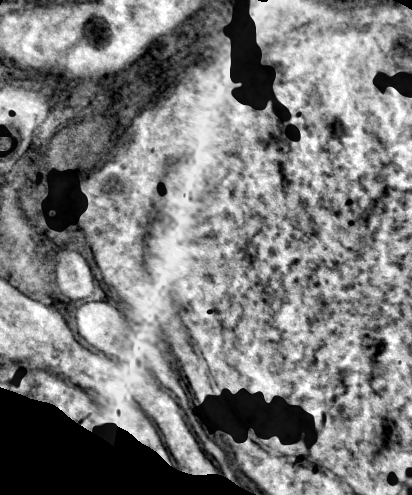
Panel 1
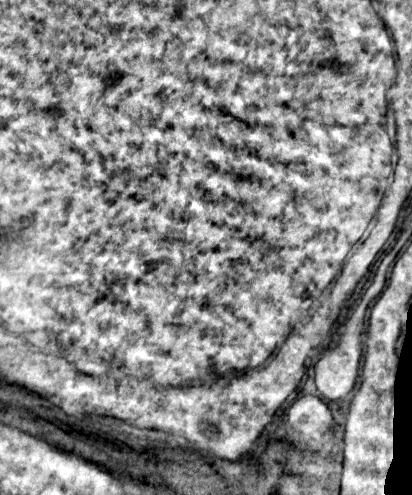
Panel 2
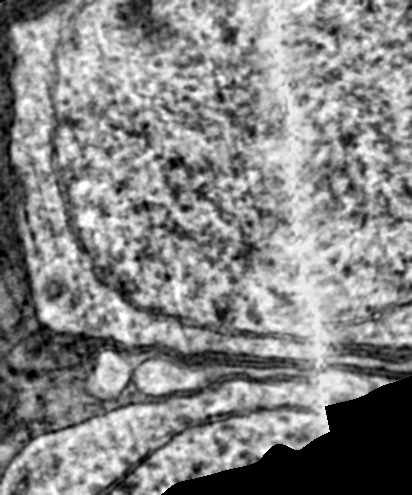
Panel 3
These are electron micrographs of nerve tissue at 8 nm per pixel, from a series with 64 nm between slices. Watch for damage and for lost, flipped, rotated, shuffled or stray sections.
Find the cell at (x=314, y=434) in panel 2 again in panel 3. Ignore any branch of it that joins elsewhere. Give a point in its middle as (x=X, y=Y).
(x=110, y=377)

